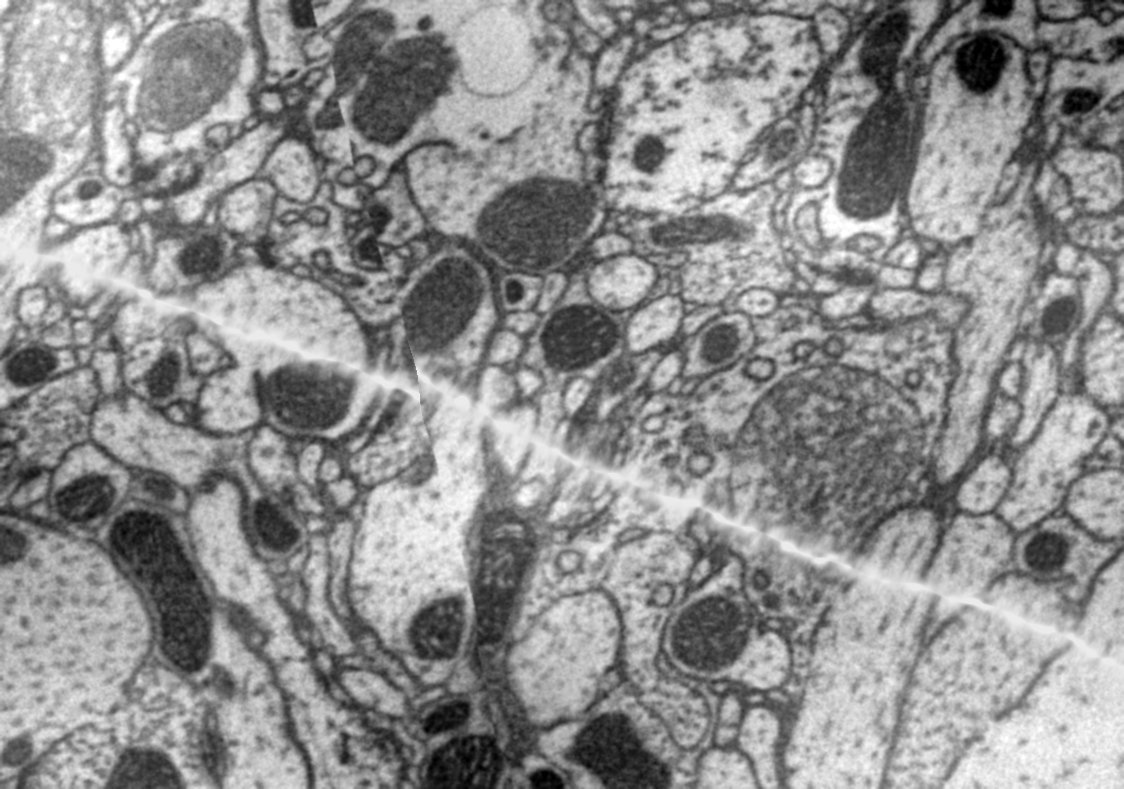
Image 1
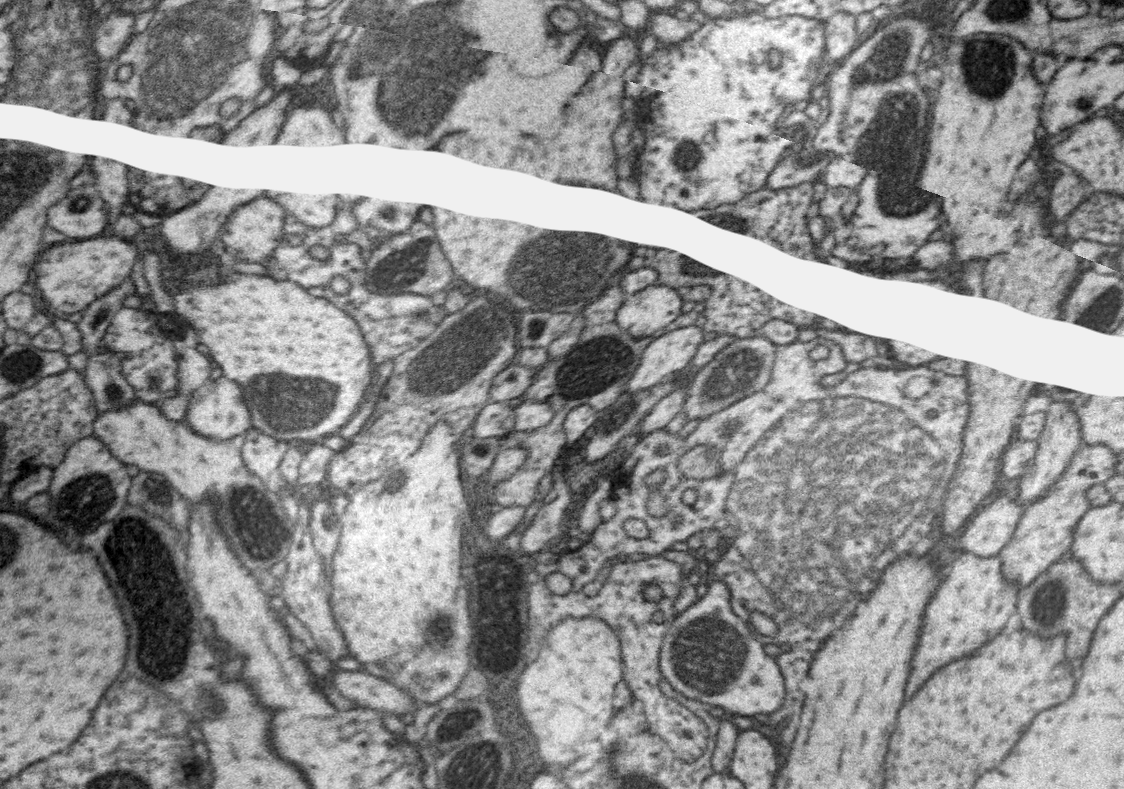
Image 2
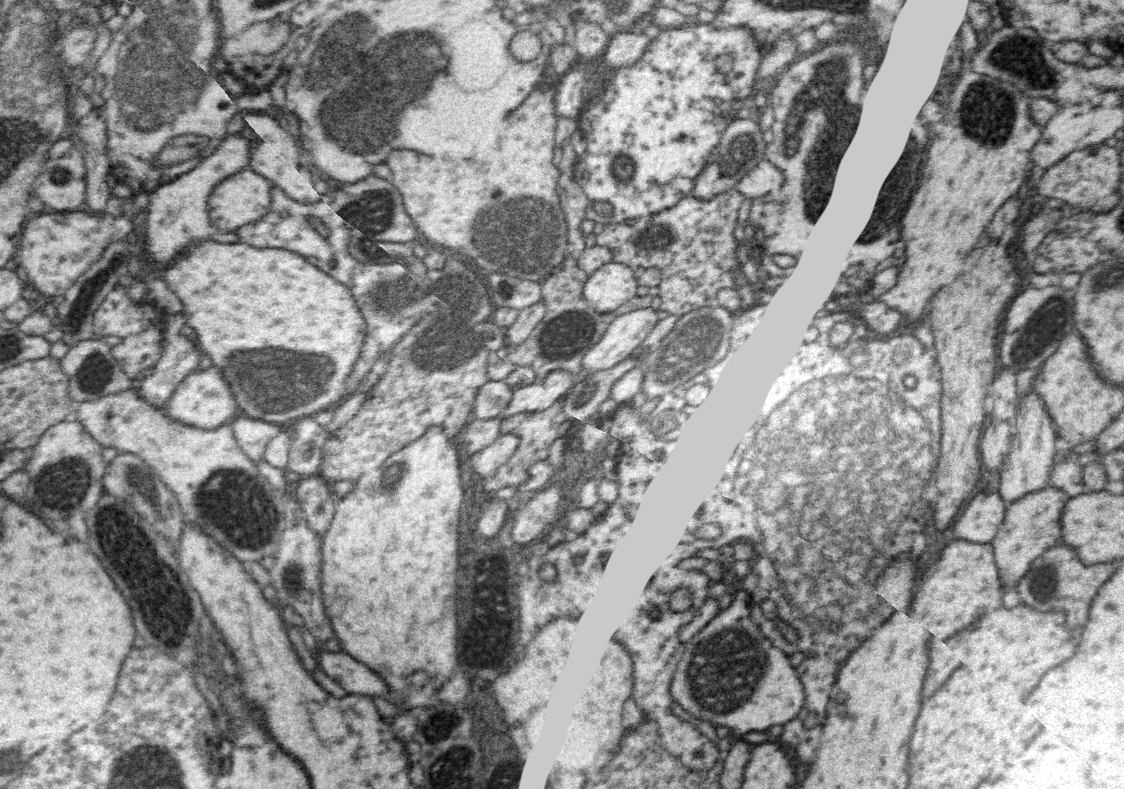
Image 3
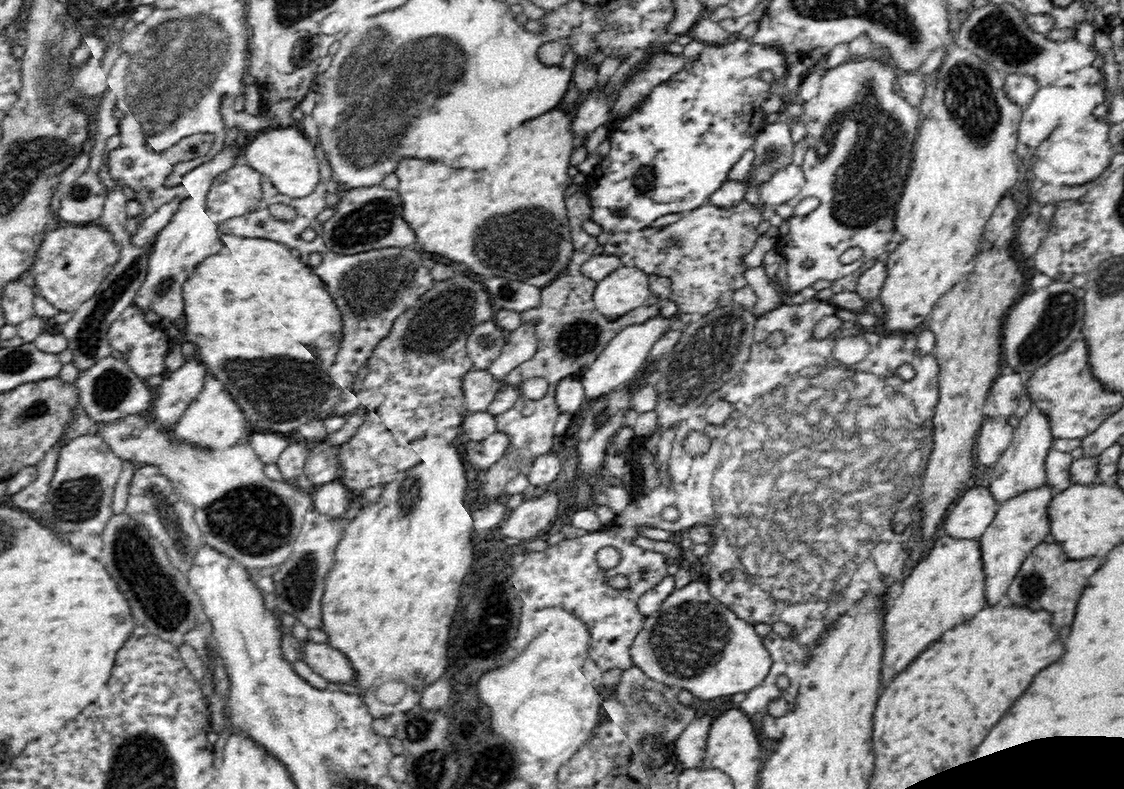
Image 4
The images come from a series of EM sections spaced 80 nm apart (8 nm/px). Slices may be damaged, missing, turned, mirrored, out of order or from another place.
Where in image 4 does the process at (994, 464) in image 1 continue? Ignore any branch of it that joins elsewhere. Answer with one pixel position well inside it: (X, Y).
(970, 517)

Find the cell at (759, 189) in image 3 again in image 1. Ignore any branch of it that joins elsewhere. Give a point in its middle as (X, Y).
(814, 171)

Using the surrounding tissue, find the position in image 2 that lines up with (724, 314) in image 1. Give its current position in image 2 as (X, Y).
(749, 342)

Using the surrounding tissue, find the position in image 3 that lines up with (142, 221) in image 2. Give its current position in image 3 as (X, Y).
(130, 193)

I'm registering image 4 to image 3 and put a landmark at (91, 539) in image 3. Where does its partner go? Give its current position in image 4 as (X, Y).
(104, 548)

